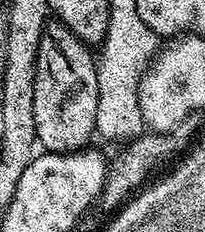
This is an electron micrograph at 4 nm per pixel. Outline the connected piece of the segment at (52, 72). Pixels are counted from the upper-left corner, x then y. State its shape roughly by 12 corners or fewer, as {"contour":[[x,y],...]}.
{"contour":[[58,19],[37,51],[34,119],[46,153],[97,133],[95,53]]}

